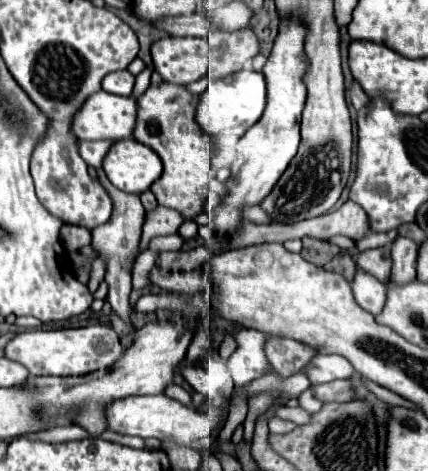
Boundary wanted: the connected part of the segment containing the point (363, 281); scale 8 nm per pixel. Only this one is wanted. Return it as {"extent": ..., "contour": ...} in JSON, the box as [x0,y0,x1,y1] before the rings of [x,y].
{"extent":[352,271,386,315],"contour":[[[356,271],[354,283],[352,283],[352,291],[354,291],[356,303],[364,311],[368,311],[372,315],[378,315],[384,309],[384,303],[386,303],[386,285],[380,283],[376,277],[366,275],[364,271]]]}

